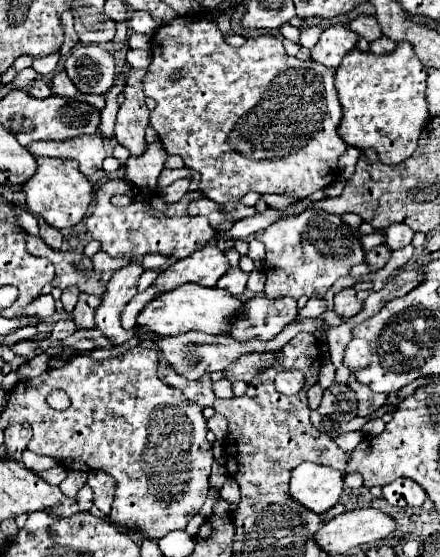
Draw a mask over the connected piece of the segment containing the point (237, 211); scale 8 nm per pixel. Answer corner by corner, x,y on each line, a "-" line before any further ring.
203,195
197,197
195,201
191,201
187,209
189,209
189,215
203,215
203,217
207,217
217,231
227,231
239,219
243,219
247,215
255,215
255,207
245,207
243,203
219,205
219,203
209,201

